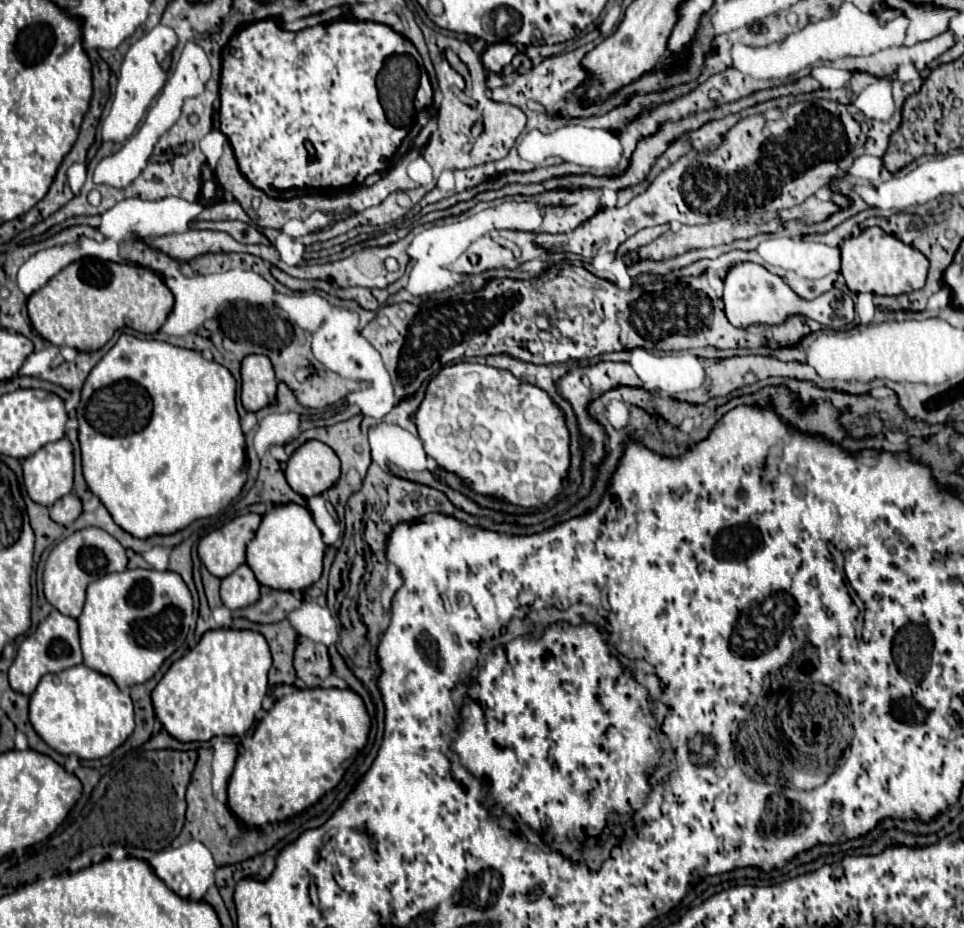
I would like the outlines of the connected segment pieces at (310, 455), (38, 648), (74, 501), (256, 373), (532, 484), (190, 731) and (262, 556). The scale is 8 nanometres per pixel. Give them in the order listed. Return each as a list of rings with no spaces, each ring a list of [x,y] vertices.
[[[320,441],[304,443],[286,463],[288,485],[302,497],[314,497],[338,483],[340,459]]]
[[[52,611],[40,625],[38,629],[22,641],[18,647],[16,659],[10,667],[10,687],[18,693],[32,695],[40,677],[46,673],[58,673],[68,667],[80,665],[82,663],[82,653],[80,653],[80,641],[78,641],[78,623],[72,617],[62,615],[60,611]]]
[[[70,493],[50,509],[50,519],[58,525],[70,525],[74,519],[78,519],[80,513],[82,513],[82,503],[74,493]]]
[[[248,355],[242,361],[242,405],[246,411],[260,411],[274,403],[278,381],[268,357]]]
[[[468,361],[446,365],[428,383],[426,397],[416,413],[416,427],[426,455],[432,457],[440,469],[456,473],[462,483],[478,495],[502,499],[524,509],[542,509],[568,485],[570,431],[566,427],[564,411],[544,389],[524,383],[510,371]]]
[[[214,629],[206,631],[196,649],[192,649],[182,667],[170,667],[158,685],[152,689],[154,713],[162,729],[180,743],[190,741],[210,741],[212,737],[242,737],[254,723],[256,713],[262,709],[262,699],[268,691],[268,669],[272,667],[272,657],[268,643],[262,635],[254,631],[238,629]]]
[[[288,503],[276,505],[262,517],[256,537],[248,545],[246,563],[262,585],[278,591],[298,591],[314,585],[320,579],[324,551],[326,545],[322,541],[322,533],[316,527],[310,511],[296,503]]]

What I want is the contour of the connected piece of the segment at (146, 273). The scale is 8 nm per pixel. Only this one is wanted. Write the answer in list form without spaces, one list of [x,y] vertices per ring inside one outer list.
[[[80,259],[68,267],[64,267],[58,275],[54,275],[42,289],[38,289],[28,299],[28,317],[32,321],[32,329],[48,343],[56,347],[74,347],[78,351],[98,351],[104,347],[116,329],[130,325],[140,333],[156,333],[166,321],[168,313],[174,307],[174,295],[166,287],[166,283],[146,267],[130,267],[126,263],[110,263],[100,259]]]

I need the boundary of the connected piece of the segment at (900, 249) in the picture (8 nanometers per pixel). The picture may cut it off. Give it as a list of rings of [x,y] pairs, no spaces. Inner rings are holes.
[[[870,227],[858,237],[848,237],[840,245],[842,275],[854,293],[876,295],[904,295],[922,289],[928,273],[928,259],[912,245],[902,243],[894,235],[884,233],[880,227]]]

